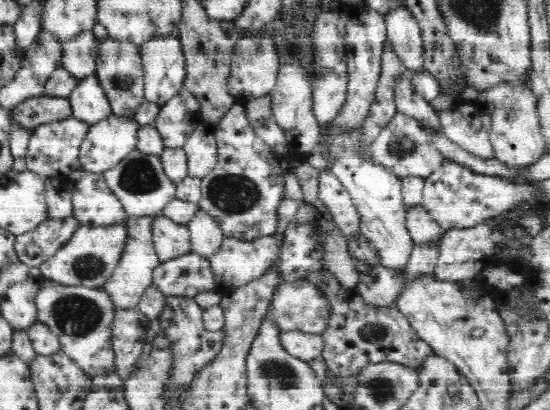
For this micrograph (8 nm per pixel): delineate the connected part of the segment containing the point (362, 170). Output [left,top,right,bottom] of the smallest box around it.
[331,131,415,267]

